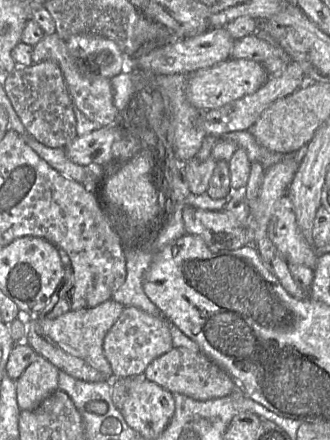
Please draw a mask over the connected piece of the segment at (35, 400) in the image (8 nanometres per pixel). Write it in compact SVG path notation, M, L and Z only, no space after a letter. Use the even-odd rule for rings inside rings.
M42 356L16 379L17 402L21 410L34 410L58 388L59 369Z

